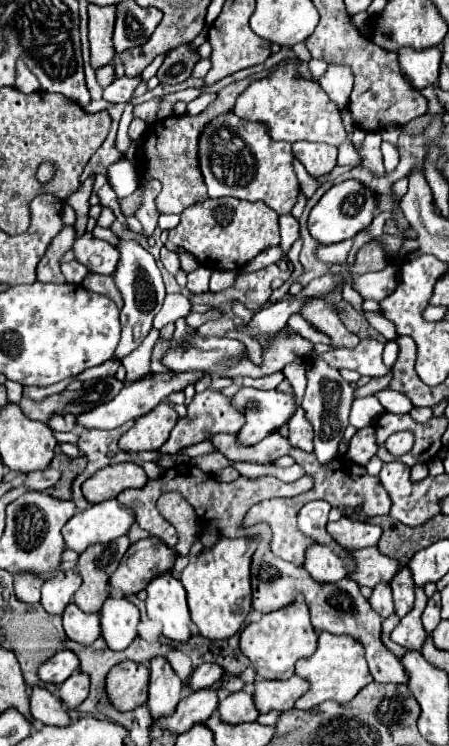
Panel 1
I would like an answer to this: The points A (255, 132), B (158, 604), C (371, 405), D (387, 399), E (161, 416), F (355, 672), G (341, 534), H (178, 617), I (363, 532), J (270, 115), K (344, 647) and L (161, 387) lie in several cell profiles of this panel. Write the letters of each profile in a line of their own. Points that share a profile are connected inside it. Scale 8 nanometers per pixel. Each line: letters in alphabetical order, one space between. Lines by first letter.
A
B H
C
D
E
F K
G I
J
L

